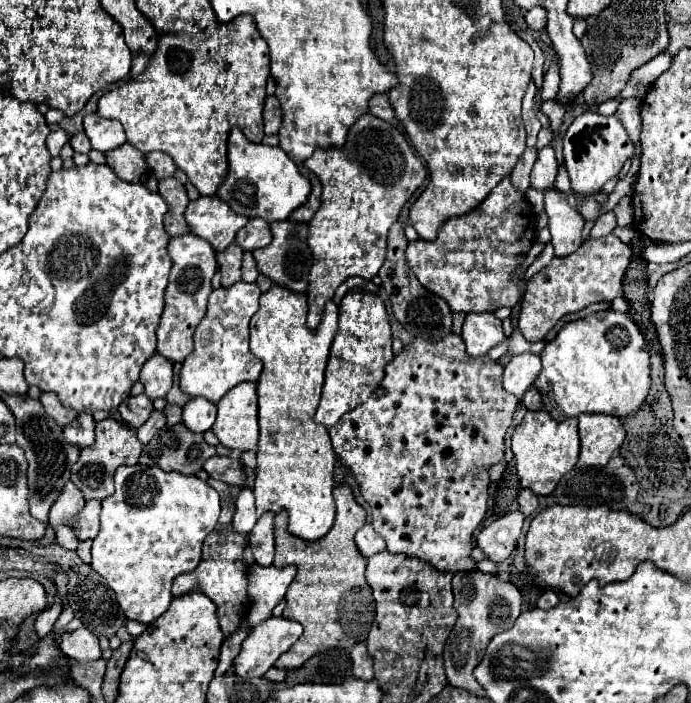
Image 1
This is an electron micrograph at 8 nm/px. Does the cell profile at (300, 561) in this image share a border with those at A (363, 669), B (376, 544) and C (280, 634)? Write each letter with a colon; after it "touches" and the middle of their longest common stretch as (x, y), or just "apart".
A: touches (355, 644)
B: touches (355, 542)
C: touches (297, 640)

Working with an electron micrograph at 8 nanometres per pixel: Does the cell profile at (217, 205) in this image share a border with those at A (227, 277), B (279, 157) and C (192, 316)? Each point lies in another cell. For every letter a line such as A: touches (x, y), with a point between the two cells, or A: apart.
A: touches (226, 247)
B: touches (230, 207)
C: touches (204, 240)

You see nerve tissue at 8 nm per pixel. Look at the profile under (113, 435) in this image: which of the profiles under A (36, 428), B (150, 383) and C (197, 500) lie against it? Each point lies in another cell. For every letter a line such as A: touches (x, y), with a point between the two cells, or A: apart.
A: touches (74, 463)
B: apart
C: touches (113, 478)

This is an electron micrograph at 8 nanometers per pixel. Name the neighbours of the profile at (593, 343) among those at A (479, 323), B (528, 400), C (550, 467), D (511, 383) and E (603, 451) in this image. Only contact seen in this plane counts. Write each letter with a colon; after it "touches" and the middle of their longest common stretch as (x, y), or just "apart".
A: apart
B: touches (540, 394)
C: touches (555, 418)
D: touches (540, 370)
E: touches (599, 413)

